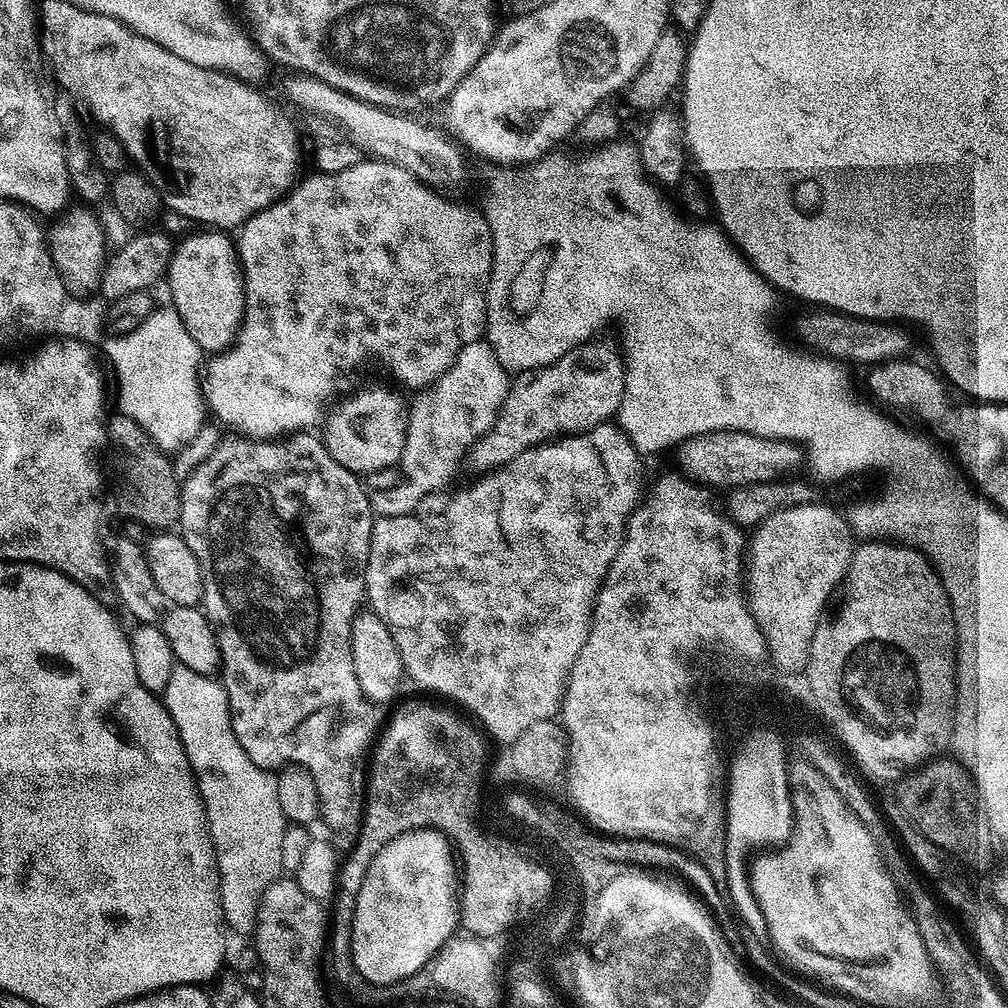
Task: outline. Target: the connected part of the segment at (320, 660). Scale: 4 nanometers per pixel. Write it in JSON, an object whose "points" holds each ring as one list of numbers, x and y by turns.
{"points":[[305,430,287,438,253,440,236,434,233,435,233,440,221,439,208,458,189,476,183,477,178,535,186,542,186,546,190,546,190,550,194,550,194,558,198,558,198,566,202,570,202,611,212,629,216,631,216,641,220,647,218,676,226,690,230,722,234,726,234,738,238,738,238,746,246,750,246,758,250,758,250,762,255,764,273,764,276,770,287,765,299,765,308,771,317,783,319,815,325,826,340,836,352,838,360,831,360,821,364,814,365,757,369,755,374,733,377,731,376,720,372,717,373,705,365,699,362,687,358,686,354,674,354,661,351,658,351,626,366,600,364,575,370,554,374,513,369,493,361,477,346,470,342,462,334,462,323,439,319,435,312,435,316,434]]}

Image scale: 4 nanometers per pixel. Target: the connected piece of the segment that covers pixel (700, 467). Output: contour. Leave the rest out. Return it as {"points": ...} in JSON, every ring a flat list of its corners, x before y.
{"points":[[708,432,705,436,691,436,675,449,676,464,683,475,698,484,715,489,745,488,747,484,761,484,788,478,796,467,805,463,804,451,791,440,758,438,745,432]]}

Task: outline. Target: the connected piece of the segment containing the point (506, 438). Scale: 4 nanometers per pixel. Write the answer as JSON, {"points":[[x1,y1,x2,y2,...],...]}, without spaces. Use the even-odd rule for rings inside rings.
{"points":[[593,338,552,364,519,373,511,381,508,397,494,426,466,457,467,463,477,468,477,473,500,468,539,444,588,432,594,426,609,423,617,415,623,398,624,358,600,339]]}

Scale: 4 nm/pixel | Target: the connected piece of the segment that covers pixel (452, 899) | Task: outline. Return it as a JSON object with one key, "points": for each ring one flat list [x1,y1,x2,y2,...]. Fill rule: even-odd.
{"points":[[435,828,407,832,382,846,359,884,350,913,350,963,368,984,391,986,414,975,457,931,458,860,449,837]]}

